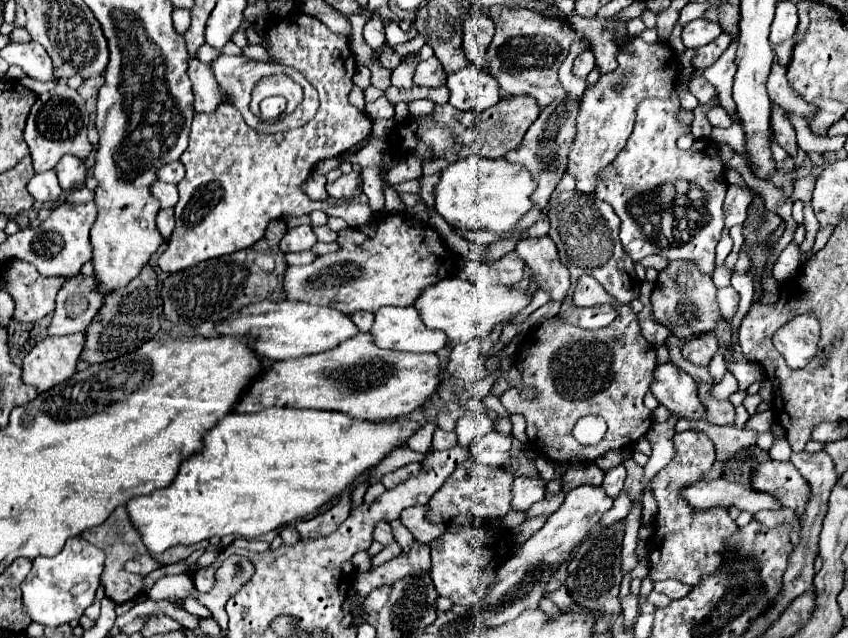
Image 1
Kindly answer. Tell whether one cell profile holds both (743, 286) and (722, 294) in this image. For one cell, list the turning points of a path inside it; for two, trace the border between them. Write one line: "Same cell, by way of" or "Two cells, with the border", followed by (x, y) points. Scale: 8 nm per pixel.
Two cells, with the border (730, 284), (740, 295), (738, 309), (730, 323)

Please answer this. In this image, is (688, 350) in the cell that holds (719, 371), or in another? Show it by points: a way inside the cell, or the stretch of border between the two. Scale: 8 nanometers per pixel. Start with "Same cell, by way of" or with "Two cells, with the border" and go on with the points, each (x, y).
Two cells, with the border (708, 367), (709, 363), (711, 362), (711, 359), (713, 359), (713, 357), (715, 356), (715, 353), (718, 350), (721, 350)

